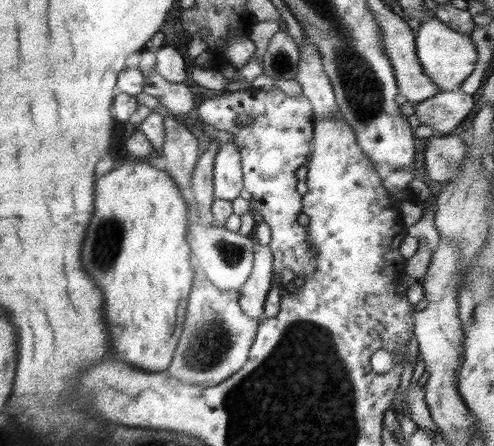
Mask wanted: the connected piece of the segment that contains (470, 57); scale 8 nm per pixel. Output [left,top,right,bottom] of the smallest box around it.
[415,17,478,92]

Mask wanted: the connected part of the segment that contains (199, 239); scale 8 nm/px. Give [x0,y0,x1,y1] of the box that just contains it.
[186,223,254,292]

